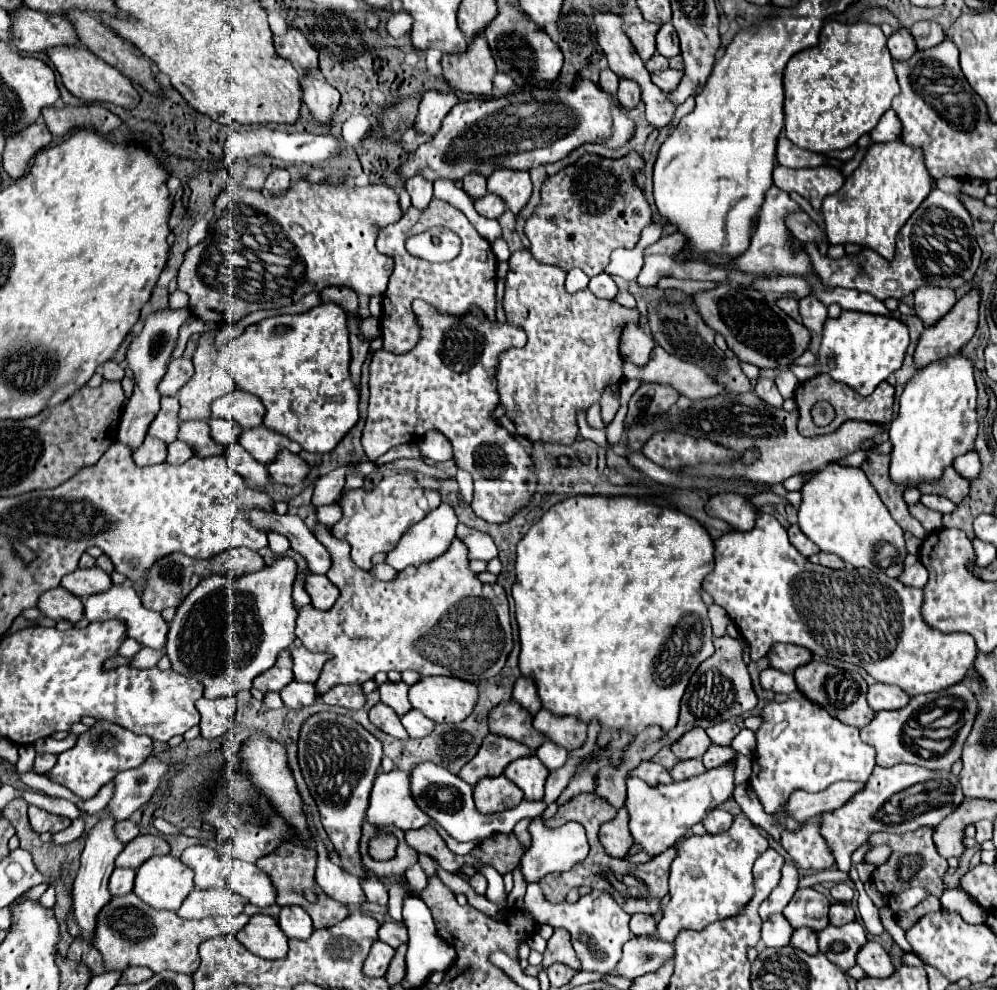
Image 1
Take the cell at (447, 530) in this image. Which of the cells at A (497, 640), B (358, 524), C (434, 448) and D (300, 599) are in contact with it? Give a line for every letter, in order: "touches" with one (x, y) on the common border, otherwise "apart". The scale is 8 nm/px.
A: touches (430, 560)
B: touches (412, 525)
C: apart
D: apart

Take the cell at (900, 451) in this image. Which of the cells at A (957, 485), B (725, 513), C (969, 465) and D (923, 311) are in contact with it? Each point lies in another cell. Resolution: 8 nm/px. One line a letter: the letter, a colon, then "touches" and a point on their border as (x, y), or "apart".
A: touches (938, 478)
B: apart
C: touches (962, 454)
D: apart

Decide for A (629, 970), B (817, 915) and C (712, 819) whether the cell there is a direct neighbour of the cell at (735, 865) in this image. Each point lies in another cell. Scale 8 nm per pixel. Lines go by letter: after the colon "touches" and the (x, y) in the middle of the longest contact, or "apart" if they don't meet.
A: touches (663, 939)
B: apart
C: touches (721, 831)

